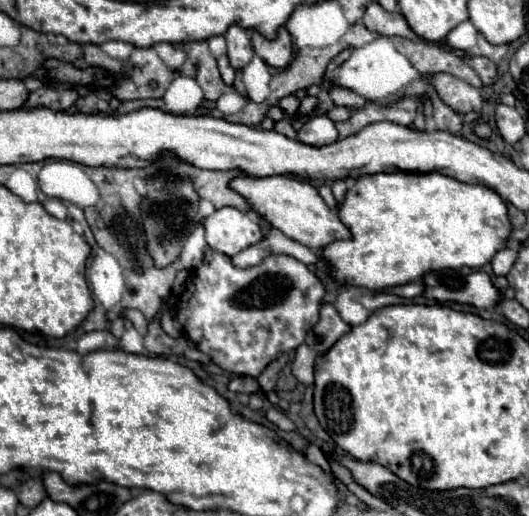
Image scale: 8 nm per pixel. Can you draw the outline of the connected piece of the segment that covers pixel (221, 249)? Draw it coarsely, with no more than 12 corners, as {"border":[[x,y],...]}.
{"border":[[234,207],[206,219],[210,249],[228,257],[260,243],[256,219]]}

